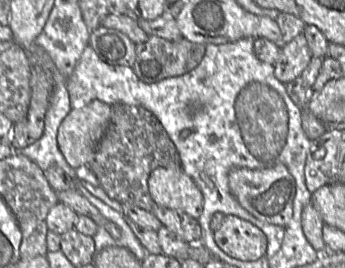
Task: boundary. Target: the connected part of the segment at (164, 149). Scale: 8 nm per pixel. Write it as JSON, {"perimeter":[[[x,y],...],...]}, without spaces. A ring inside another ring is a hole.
{"perimeter":[[[125,103],[111,106],[110,119],[88,166],[106,194],[120,203],[131,203],[154,216],[180,239],[199,243],[201,227],[189,214],[157,204],[148,190],[150,173],[158,167],[181,168],[178,150],[158,118],[148,109]]]}

